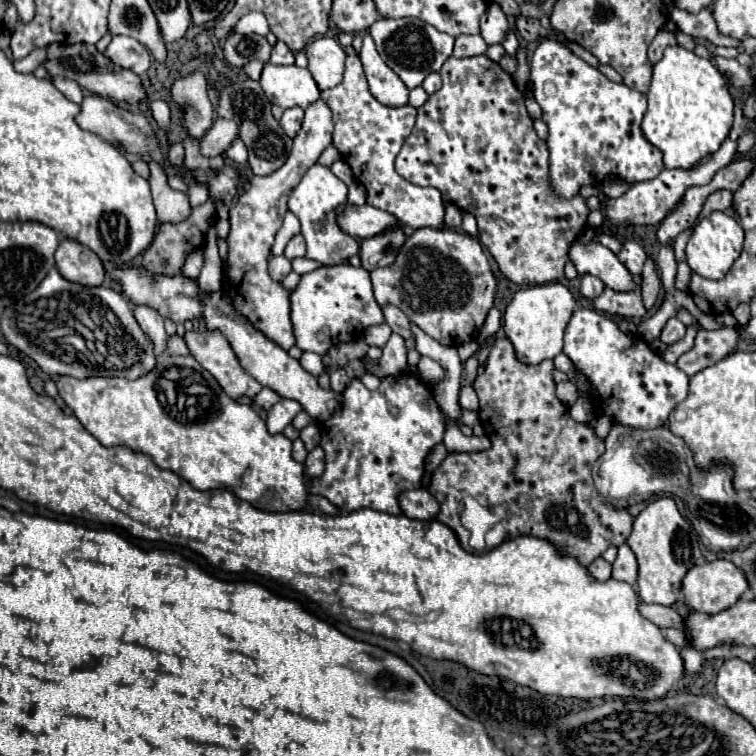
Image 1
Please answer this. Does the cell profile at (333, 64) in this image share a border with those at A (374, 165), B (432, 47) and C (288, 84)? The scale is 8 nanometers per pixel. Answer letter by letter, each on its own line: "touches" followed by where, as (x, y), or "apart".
A: touches (343, 72)
B: apart
C: touches (313, 78)

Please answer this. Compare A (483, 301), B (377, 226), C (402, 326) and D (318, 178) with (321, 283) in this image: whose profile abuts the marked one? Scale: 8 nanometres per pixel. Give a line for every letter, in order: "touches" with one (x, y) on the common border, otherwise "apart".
A: touches (372, 290)
B: apart
C: touches (382, 314)
D: touches (330, 265)

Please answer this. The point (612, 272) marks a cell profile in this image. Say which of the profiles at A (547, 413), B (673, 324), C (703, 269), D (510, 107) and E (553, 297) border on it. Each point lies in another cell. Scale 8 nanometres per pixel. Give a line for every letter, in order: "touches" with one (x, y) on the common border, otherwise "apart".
A: apart
B: apart
C: apart
D: touches (570, 247)
E: apart

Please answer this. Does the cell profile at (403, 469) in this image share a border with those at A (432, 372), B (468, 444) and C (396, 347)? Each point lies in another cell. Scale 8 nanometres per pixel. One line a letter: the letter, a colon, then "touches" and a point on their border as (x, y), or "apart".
A: touches (424, 380)
B: touches (443, 432)
C: touches (392, 374)

